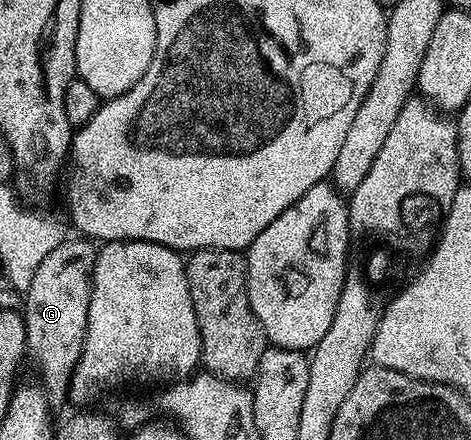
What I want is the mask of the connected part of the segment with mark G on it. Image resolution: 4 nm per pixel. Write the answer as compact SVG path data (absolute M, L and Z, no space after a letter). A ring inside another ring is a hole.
M69 238L61 242L61 246L52 250L41 261L41 266L37 266L33 282L29 282L29 290L22 297L27 352L30 359L31 356L35 359L35 368L39 371L38 383L53 406L68 403L71 376L83 353L96 251L96 245L87 238Z

